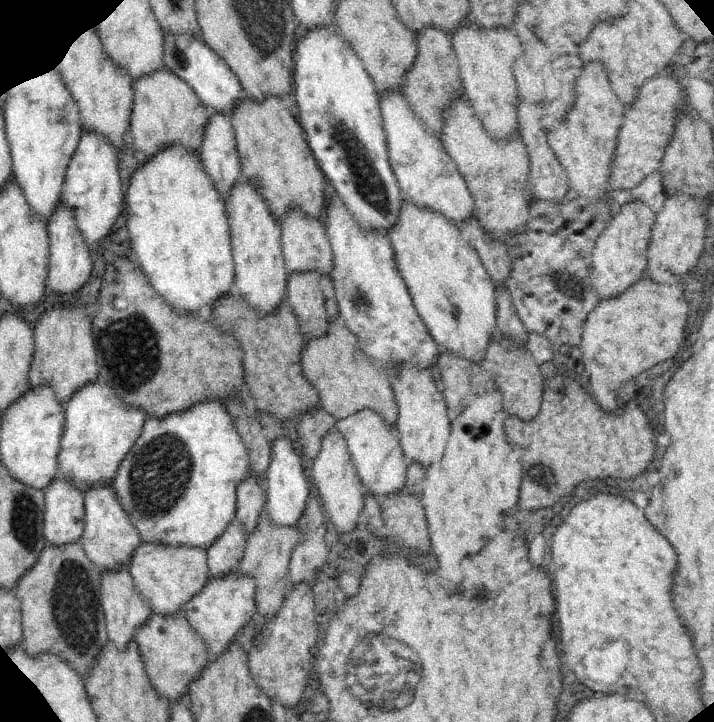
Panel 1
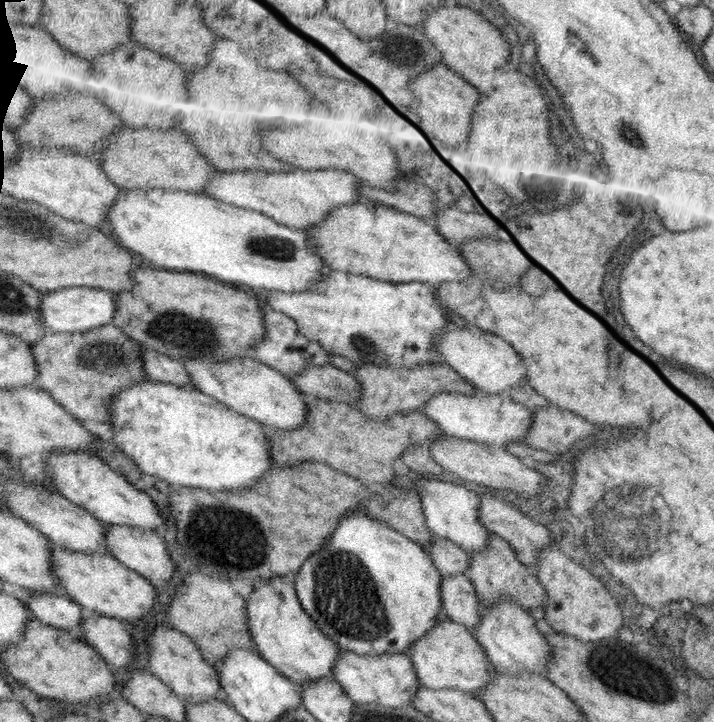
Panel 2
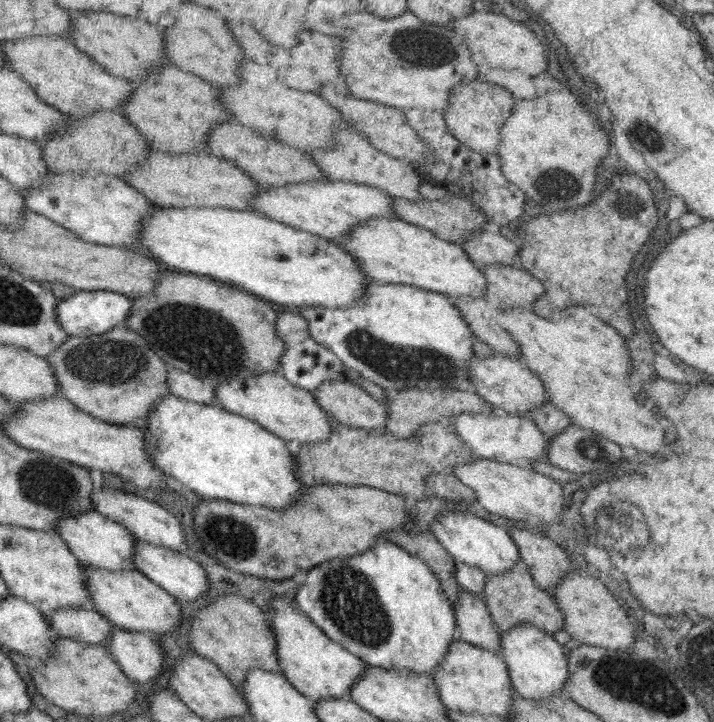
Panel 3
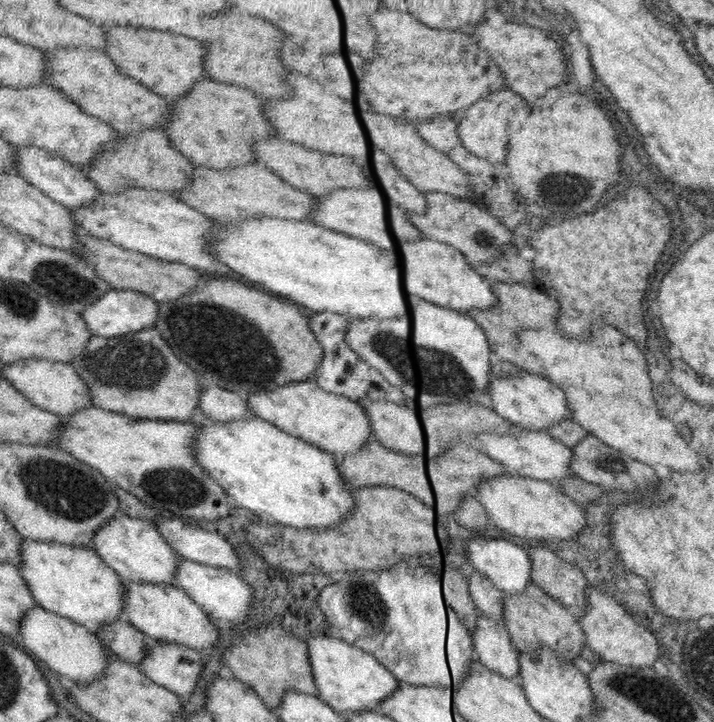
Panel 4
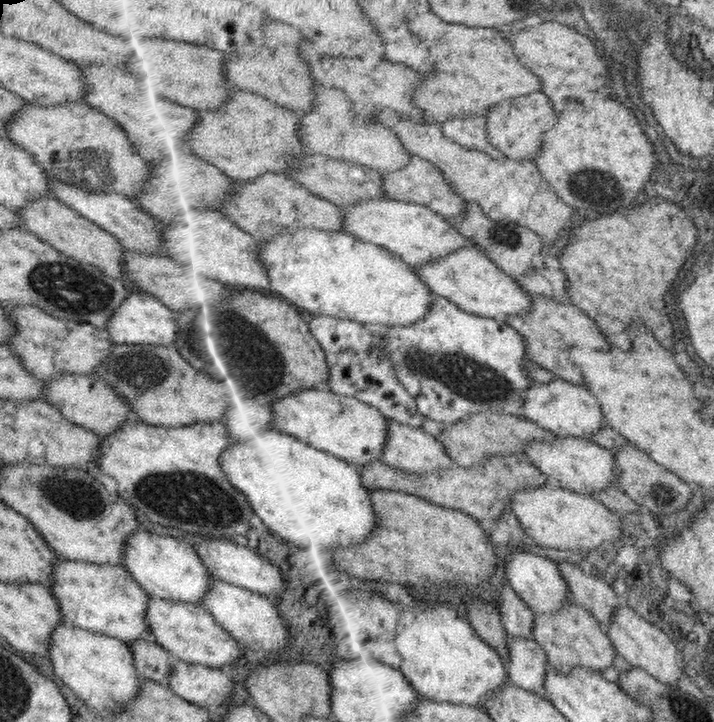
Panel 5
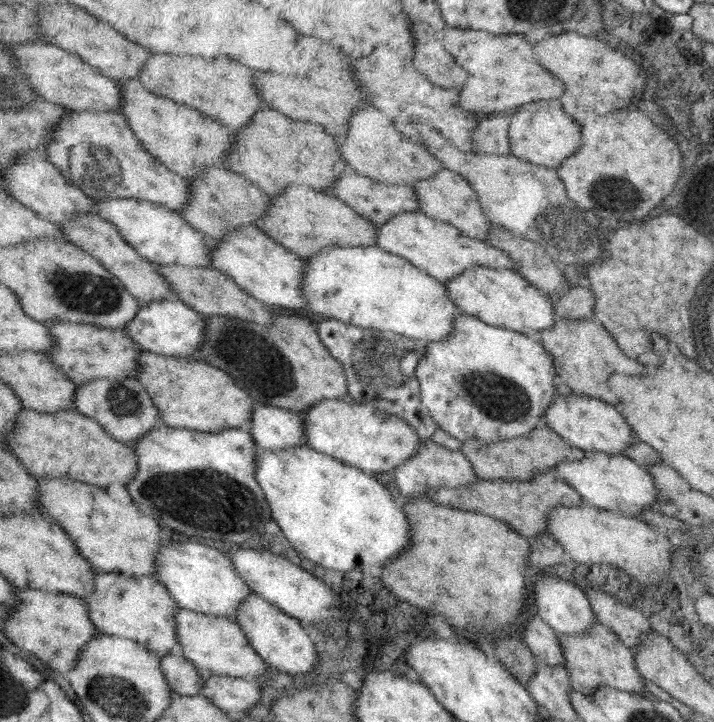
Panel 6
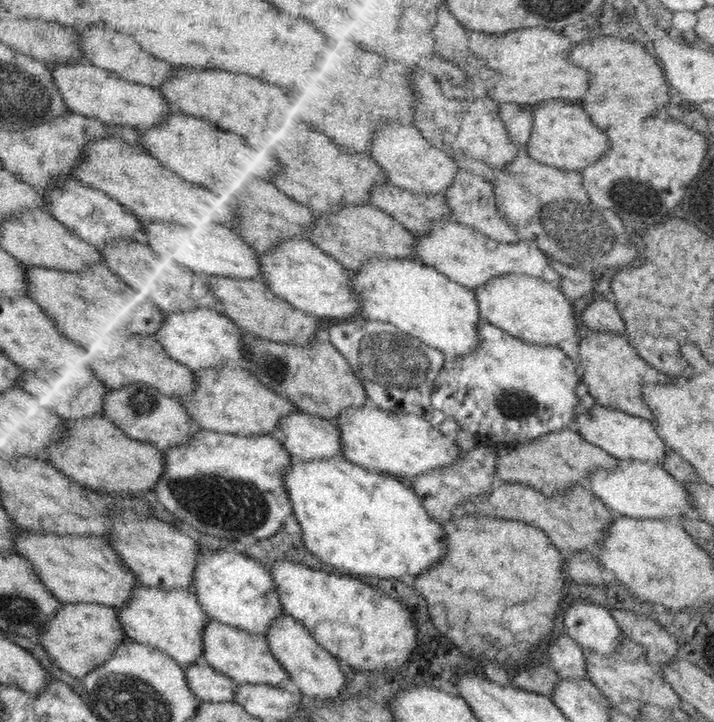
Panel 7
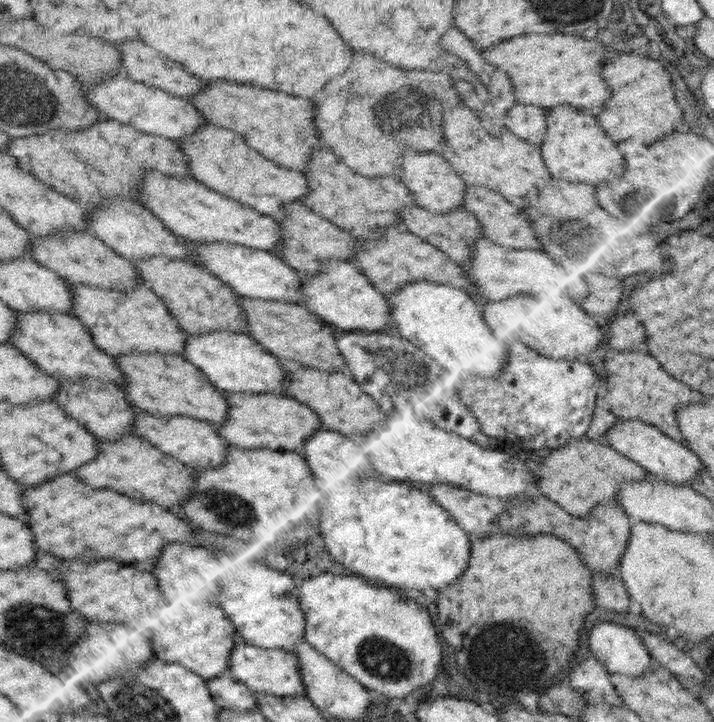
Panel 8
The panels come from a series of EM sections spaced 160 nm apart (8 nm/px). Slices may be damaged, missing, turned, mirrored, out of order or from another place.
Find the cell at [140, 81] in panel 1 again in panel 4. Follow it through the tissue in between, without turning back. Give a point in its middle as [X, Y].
[136, 374]

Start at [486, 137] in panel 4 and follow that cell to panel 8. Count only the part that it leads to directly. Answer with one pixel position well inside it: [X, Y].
[576, 150]

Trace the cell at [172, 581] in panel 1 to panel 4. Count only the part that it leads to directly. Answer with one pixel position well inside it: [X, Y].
[496, 706]

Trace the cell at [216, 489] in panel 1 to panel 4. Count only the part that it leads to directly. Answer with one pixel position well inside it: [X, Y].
[410, 621]

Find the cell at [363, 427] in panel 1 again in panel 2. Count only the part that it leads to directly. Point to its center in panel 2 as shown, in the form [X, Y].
[490, 418]

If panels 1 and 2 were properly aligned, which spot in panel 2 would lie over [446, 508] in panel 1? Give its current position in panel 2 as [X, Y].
[539, 373]

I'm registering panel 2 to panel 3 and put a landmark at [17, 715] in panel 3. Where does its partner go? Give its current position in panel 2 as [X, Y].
[22, 716]

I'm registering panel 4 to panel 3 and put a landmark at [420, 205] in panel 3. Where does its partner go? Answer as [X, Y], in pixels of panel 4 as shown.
[406, 208]

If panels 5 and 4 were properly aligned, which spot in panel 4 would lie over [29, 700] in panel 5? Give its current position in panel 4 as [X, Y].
[32, 695]

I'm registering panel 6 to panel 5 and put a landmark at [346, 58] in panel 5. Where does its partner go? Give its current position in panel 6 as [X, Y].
[347, 62]

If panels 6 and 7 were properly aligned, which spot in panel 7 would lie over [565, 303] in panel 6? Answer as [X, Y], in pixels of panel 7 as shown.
[568, 300]

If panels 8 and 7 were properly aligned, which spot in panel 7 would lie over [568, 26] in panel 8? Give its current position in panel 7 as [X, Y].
[574, 21]

